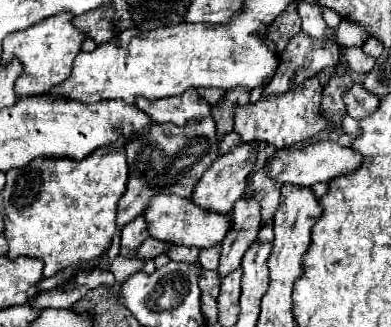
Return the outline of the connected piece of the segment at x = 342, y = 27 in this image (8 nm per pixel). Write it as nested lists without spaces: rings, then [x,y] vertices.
[[[341,20],[337,34],[339,34],[339,40],[337,40],[339,46],[363,46],[363,42],[369,38],[369,32],[365,28],[349,20]]]

